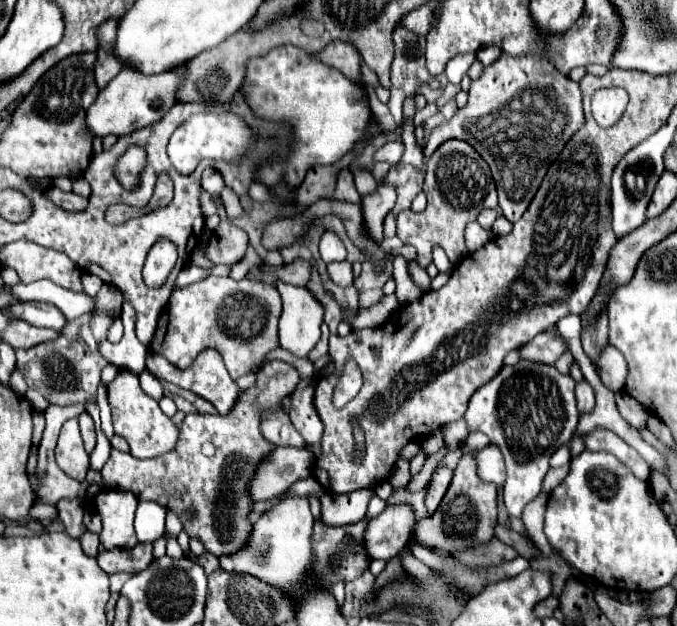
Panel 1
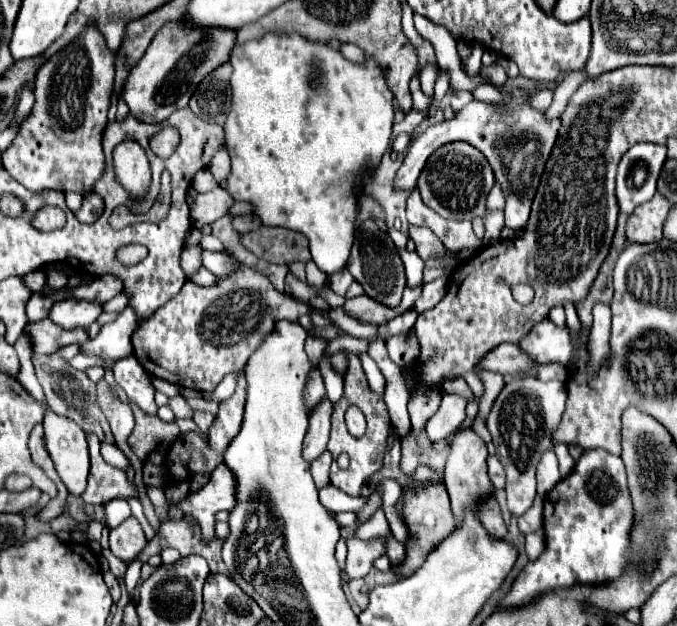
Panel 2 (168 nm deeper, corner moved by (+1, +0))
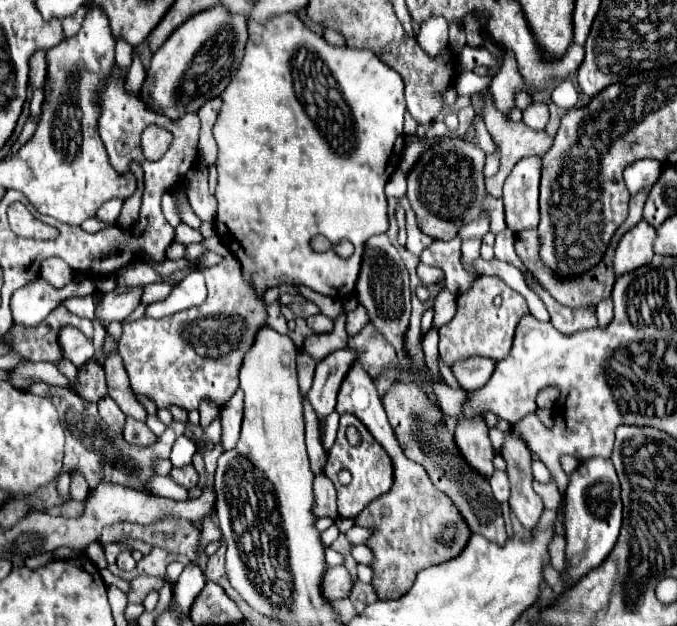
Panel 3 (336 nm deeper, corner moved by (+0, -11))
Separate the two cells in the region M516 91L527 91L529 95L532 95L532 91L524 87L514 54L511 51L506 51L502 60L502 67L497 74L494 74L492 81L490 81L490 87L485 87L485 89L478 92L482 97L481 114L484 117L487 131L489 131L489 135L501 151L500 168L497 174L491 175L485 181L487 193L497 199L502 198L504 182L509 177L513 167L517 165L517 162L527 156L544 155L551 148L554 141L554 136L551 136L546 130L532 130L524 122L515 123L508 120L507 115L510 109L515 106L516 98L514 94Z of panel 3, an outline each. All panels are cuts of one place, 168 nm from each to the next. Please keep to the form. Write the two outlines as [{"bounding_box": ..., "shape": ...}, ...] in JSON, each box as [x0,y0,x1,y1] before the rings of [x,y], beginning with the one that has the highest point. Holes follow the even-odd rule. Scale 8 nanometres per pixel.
[{"bounding_box":[490,51,532,116],"shape":[[[506,51],[501,69],[490,81],[490,95],[493,95],[494,105],[497,105],[498,111],[503,112],[506,116],[515,106],[514,94],[516,91],[527,91],[529,95],[532,95],[532,91],[524,87],[514,54]]]},{"bounding_box":[478,87,554,198],"shape":[[[490,87],[481,89],[478,94],[482,97],[481,114],[484,117],[484,122],[489,131],[489,135],[493,138],[500,149],[500,168],[497,174],[491,175],[485,181],[487,193],[494,198],[502,198],[502,188],[504,182],[509,177],[509,173],[513,167],[517,165],[519,160],[525,159],[527,156],[544,155],[553,145],[554,136],[551,136],[546,130],[532,130],[524,122],[512,122],[503,112],[498,111],[497,105],[494,105],[493,95],[490,95]]]}]

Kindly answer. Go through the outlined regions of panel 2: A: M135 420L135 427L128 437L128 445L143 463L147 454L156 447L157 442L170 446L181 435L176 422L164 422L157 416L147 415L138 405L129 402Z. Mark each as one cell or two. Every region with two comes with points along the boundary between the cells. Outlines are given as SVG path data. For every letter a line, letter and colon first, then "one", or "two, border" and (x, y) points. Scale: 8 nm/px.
A: one

